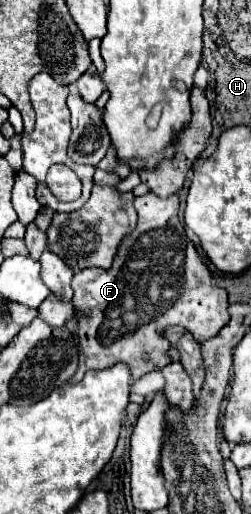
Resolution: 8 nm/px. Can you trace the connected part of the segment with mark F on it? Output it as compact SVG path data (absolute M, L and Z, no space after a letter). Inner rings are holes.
M149 191L135 197L135 209L139 215L137 227L121 241L111 269L87 267L73 275L71 303L77 321L79 367L71 383L81 381L89 369L107 369L115 363L129 365L133 381L137 381L141 375L171 363L167 355L169 341L161 337L165 327L183 325L197 343L203 343L229 323L225 289L213 287L209 269L179 221L179 197L161 199ZM87 313L89 319L85 319ZM143 355L149 359L145 365L139 365Z

